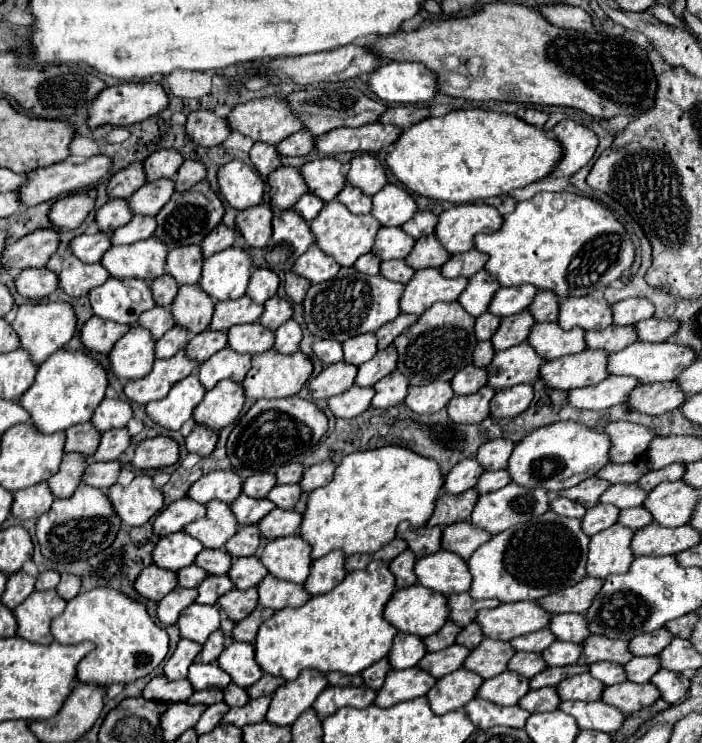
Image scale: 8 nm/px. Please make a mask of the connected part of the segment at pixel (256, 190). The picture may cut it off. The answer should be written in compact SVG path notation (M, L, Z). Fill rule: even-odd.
M230 161L218 171L220 197L234 207L236 211L244 211L262 201L264 195L264 179L250 167L240 161Z

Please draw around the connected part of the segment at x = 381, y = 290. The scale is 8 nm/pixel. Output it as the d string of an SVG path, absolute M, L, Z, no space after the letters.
M342 267L332 281L312 285L304 299L304 321L314 339L336 339L346 341L362 333L374 333L384 323L400 315L398 299L404 285L384 279L382 275L368 277L358 273L354 267Z

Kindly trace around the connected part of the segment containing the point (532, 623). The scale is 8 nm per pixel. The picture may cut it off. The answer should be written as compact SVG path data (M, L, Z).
M518 601L502 603L496 609L480 609L474 621L480 623L484 637L510 641L514 637L544 629L550 617L552 615L538 607L536 601Z

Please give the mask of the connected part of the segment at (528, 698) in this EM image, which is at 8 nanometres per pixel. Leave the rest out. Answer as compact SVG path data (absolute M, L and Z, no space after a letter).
M544 687L544 689L528 691L518 705L530 713L546 713L546 711L554 711L558 703L560 703L560 697L556 693L556 687Z

